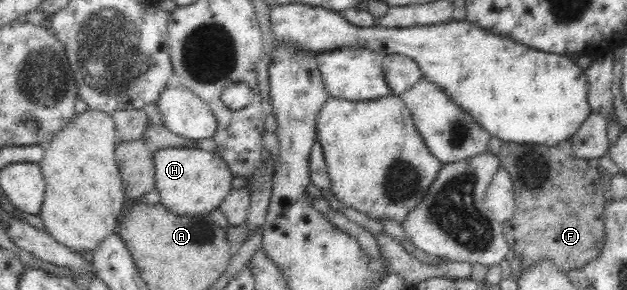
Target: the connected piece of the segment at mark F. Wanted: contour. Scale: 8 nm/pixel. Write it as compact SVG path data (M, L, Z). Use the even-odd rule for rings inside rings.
M563 139L560 143L554 144L552 147L544 147L537 143L523 143L522 145L514 142L503 142L502 149L499 154L501 166L510 174L513 188L516 211L514 215L502 223L503 236L506 238L509 247L514 251L516 257L516 264L522 268L531 266L536 260L550 260L558 266L560 271L565 274L574 268L584 267L586 262L593 260L599 254L599 247L603 244L603 215L605 203L607 200L604 198L604 191L606 190L605 178L598 172L598 168L588 165L587 160L577 157L574 154L574 149L571 146L569 139Z

